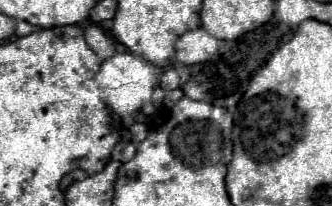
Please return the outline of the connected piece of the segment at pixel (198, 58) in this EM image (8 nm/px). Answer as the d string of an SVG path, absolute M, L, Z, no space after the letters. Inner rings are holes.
M203 28L185 32L175 44L175 58L185 66L201 64L209 60L215 52L217 52L217 40Z

